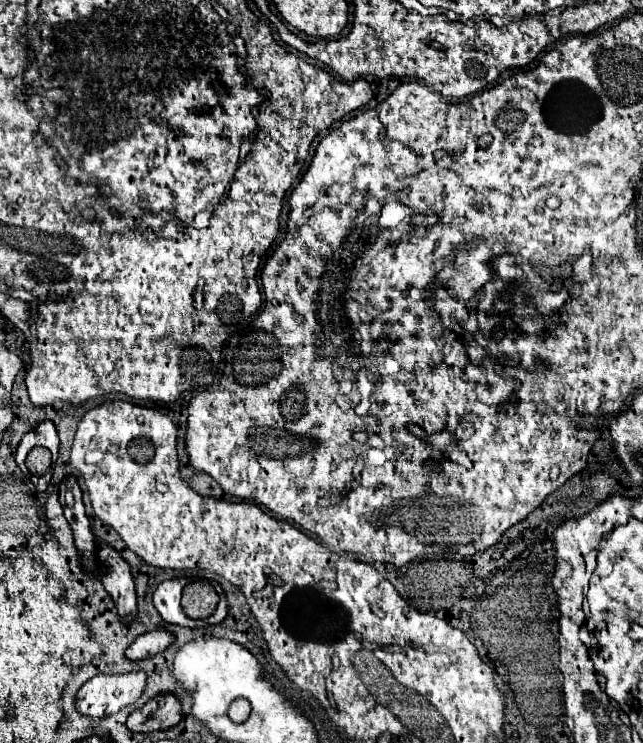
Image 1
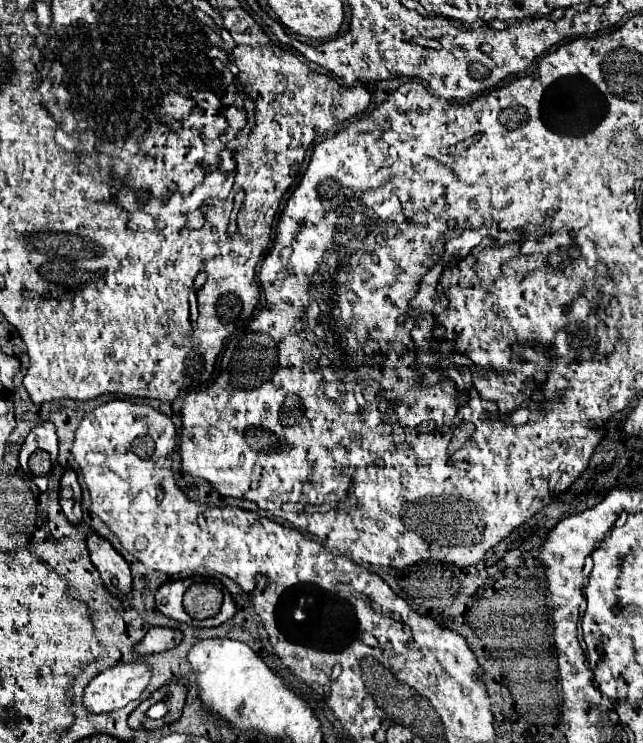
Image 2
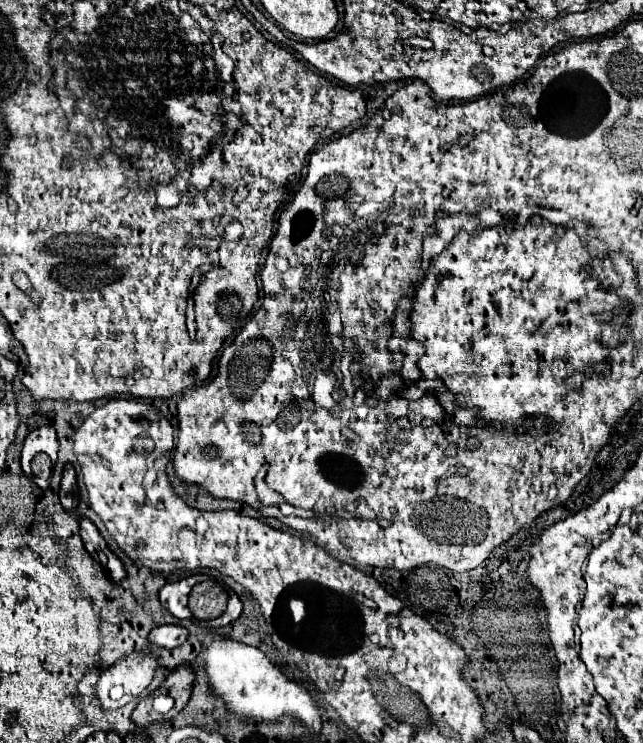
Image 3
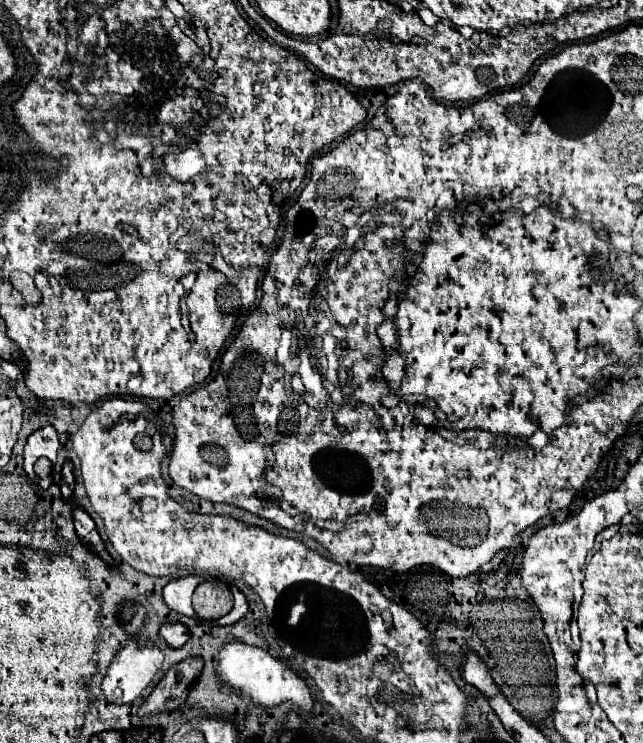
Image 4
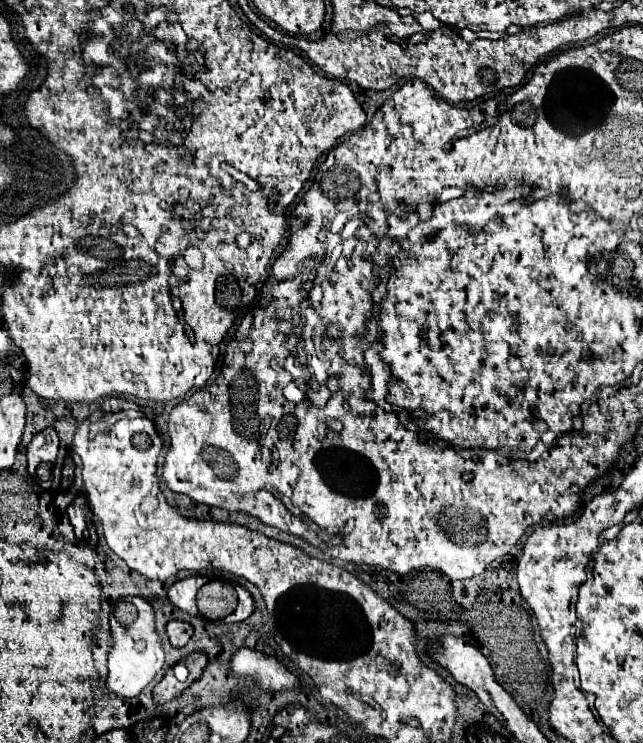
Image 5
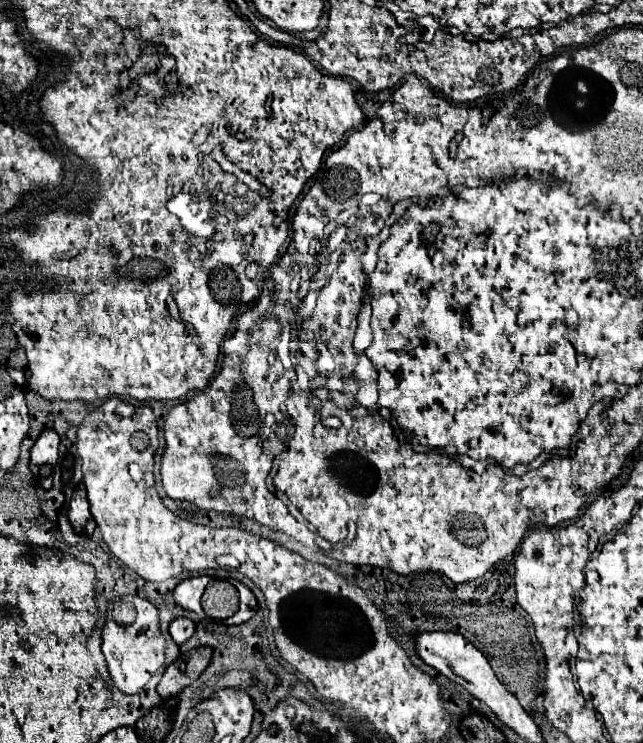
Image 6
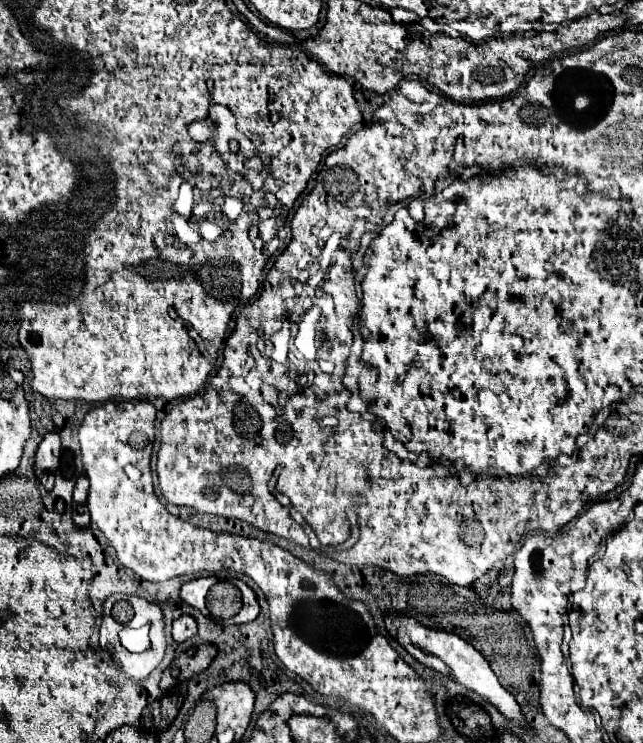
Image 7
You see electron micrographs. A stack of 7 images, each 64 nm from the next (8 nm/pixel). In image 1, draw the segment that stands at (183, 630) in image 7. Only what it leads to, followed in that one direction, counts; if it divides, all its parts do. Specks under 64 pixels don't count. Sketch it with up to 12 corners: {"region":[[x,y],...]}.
{"region":[[164,628],[146,632],[126,650],[126,658],[144,660],[164,652],[174,634]]}

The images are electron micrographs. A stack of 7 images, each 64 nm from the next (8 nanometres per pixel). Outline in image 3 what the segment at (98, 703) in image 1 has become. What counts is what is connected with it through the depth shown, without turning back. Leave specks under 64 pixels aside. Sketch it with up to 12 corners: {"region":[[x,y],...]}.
{"region":[[130,654],[102,672],[96,694],[104,708],[136,700],[158,660]]}

